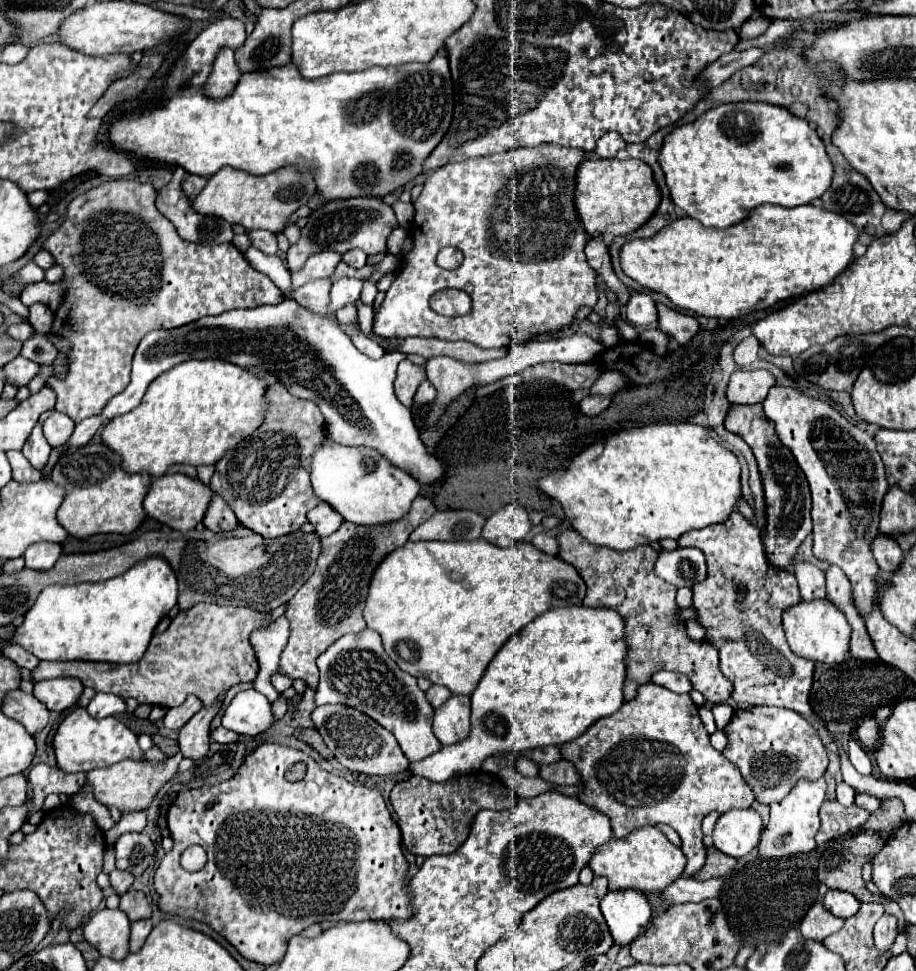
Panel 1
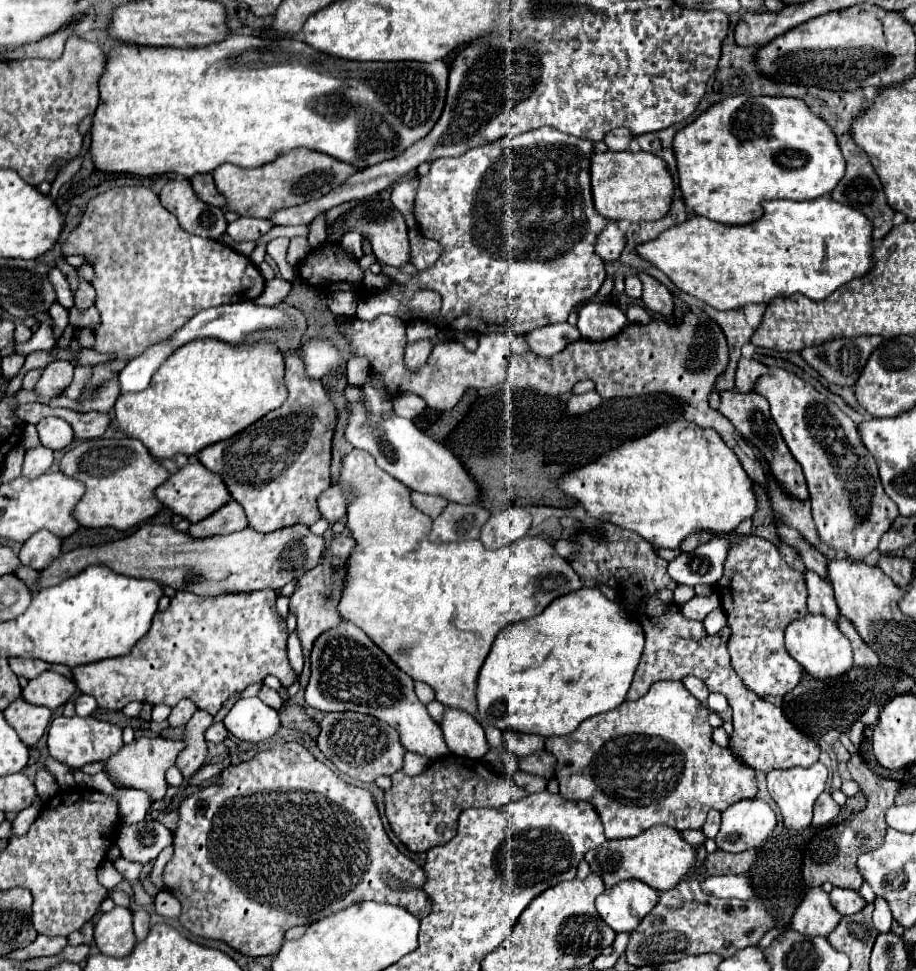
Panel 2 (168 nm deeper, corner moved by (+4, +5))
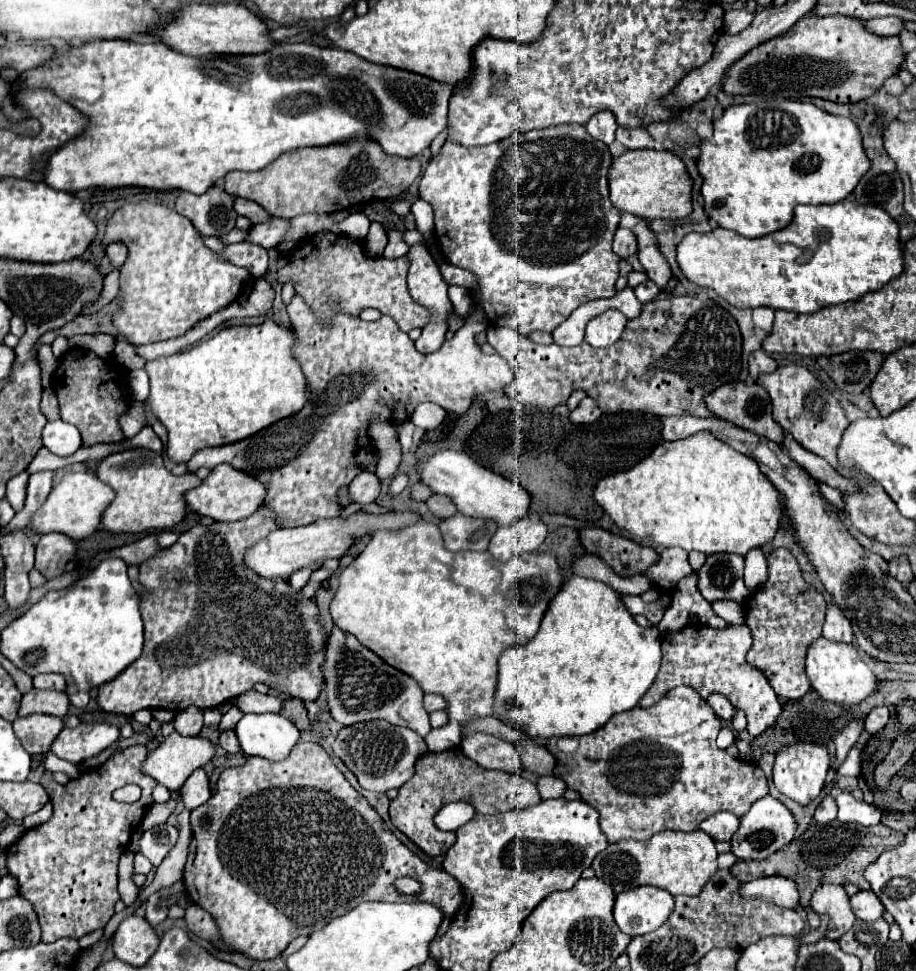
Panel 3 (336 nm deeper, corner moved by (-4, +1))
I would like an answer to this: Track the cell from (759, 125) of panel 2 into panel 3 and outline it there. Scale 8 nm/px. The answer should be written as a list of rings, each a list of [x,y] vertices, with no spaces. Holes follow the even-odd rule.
[[[758,101],[758,103],[742,103],[742,105],[732,105],[724,111],[724,115],[720,119],[714,121],[714,137],[706,139],[700,143],[700,159],[698,159],[698,171],[702,175],[702,187],[700,193],[704,197],[704,211],[710,219],[714,219],[720,227],[724,229],[732,229],[744,237],[762,237],[768,233],[774,233],[782,227],[786,227],[792,221],[792,211],[796,205],[800,203],[808,203],[808,205],[822,205],[822,203],[836,203],[846,199],[854,187],[858,185],[858,181],[862,179],[862,175],[870,169],[870,159],[866,157],[864,149],[862,149],[862,139],[860,139],[860,131],[854,125],[854,121],[848,121],[846,117],[838,117],[838,115],[830,115],[822,109],[818,109],[812,103],[798,103],[798,101]]]

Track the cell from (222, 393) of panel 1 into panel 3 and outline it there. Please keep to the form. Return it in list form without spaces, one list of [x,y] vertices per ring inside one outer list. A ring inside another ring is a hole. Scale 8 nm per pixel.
[[[266,319],[262,325],[240,325],[240,327],[220,329],[214,337],[202,341],[200,345],[192,347],[186,353],[176,353],[176,355],[170,355],[170,357],[158,357],[158,359],[148,361],[144,365],[144,369],[146,369],[148,377],[150,377],[150,395],[144,401],[144,405],[150,407],[150,411],[154,413],[154,417],[168,429],[168,447],[166,447],[168,459],[174,461],[174,463],[188,461],[202,447],[218,447],[218,445],[236,443],[238,439],[246,439],[248,435],[258,433],[260,429],[272,425],[274,421],[280,421],[280,419],[284,419],[288,415],[298,413],[306,405],[306,401],[308,401],[308,387],[306,387],[306,379],[304,379],[304,373],[302,373],[298,361],[292,357],[292,343],[294,343],[294,333],[292,331],[286,331],[286,329],[278,327],[274,321]]]

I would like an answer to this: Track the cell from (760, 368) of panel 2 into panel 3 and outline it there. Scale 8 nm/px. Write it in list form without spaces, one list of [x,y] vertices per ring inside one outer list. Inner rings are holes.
[[[758,349],[758,351],[754,351],[752,355],[750,355],[750,361],[748,361],[748,365],[750,365],[750,377],[756,381],[758,379],[758,375],[762,375],[762,373],[772,373],[772,371],[776,371],[776,361],[768,355],[768,353],[764,353],[762,349]]]

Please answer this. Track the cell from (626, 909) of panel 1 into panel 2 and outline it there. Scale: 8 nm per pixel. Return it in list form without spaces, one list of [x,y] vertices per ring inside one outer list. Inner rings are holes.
[[[628,879],[620,881],[612,889],[604,889],[604,893],[596,899],[596,909],[616,933],[624,933],[632,931],[644,915],[652,911],[658,897],[660,893],[650,885],[638,879]]]

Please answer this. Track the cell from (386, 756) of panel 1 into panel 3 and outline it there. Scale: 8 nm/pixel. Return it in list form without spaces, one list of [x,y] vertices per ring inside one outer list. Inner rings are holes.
[[[370,721],[370,723],[354,723],[350,727],[342,727],[334,745],[334,755],[342,759],[342,763],[356,775],[360,787],[368,791],[388,791],[394,787],[402,787],[414,775],[414,765],[424,755],[426,743],[408,727],[396,727],[388,721]]]

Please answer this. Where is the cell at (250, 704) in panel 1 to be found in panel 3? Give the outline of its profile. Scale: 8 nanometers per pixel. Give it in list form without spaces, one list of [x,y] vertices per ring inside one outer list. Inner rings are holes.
[[[246,713],[234,731],[246,755],[272,761],[286,757],[300,737],[296,725],[280,713]]]

